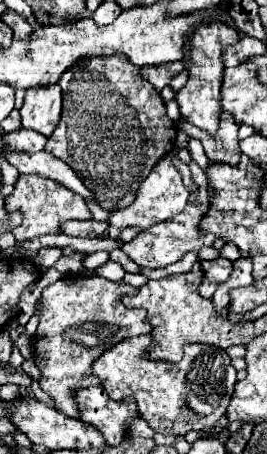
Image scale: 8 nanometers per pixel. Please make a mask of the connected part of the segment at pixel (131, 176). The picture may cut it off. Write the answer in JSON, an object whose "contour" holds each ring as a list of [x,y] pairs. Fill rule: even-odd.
{"contour":[[[125,55],[89,57],[89,61],[81,61],[73,65],[69,73],[63,73],[59,85],[63,89],[63,113],[55,133],[45,145],[45,151],[73,167],[103,209],[113,211],[117,207],[127,207],[151,167],[175,147],[177,129],[165,115],[165,101],[161,99],[161,93],[141,77],[141,67],[129,63]]]}

